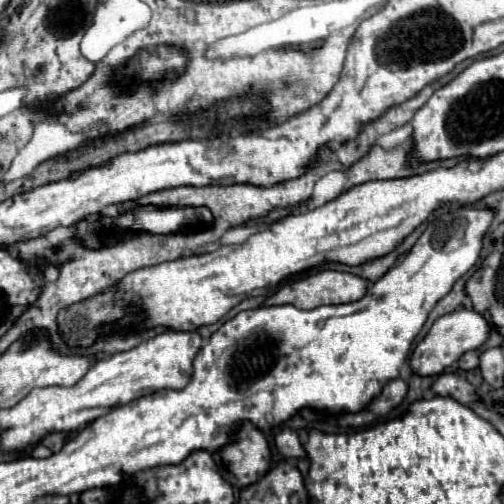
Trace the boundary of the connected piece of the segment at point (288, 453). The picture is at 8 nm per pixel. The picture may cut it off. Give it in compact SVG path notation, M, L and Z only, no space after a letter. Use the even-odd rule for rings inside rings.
M283 428L275 436L275 446L285 458L307 458L307 454L305 454L305 450L303 450L303 446L299 442L297 432L291 430L291 428Z

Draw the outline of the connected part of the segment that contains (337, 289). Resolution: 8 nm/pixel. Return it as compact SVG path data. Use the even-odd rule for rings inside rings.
M319 270L313 272L309 276L305 276L303 280L285 284L283 288L279 288L273 296L269 296L265 300L265 306L275 306L275 304L291 304L295 308L301 310L311 310L323 304L345 304L345 302L355 302L361 300L367 292L367 280L349 272L337 272L337 270Z

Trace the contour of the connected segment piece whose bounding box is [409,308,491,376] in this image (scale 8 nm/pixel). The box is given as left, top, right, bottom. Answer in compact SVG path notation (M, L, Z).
M459 308L451 314L445 314L435 320L435 324L427 332L427 336L413 350L413 354L409 358L409 366L411 366L413 374L417 374L417 376L439 376L447 366L457 362L465 352L477 350L487 340L489 332L491 332L491 324L479 312Z

